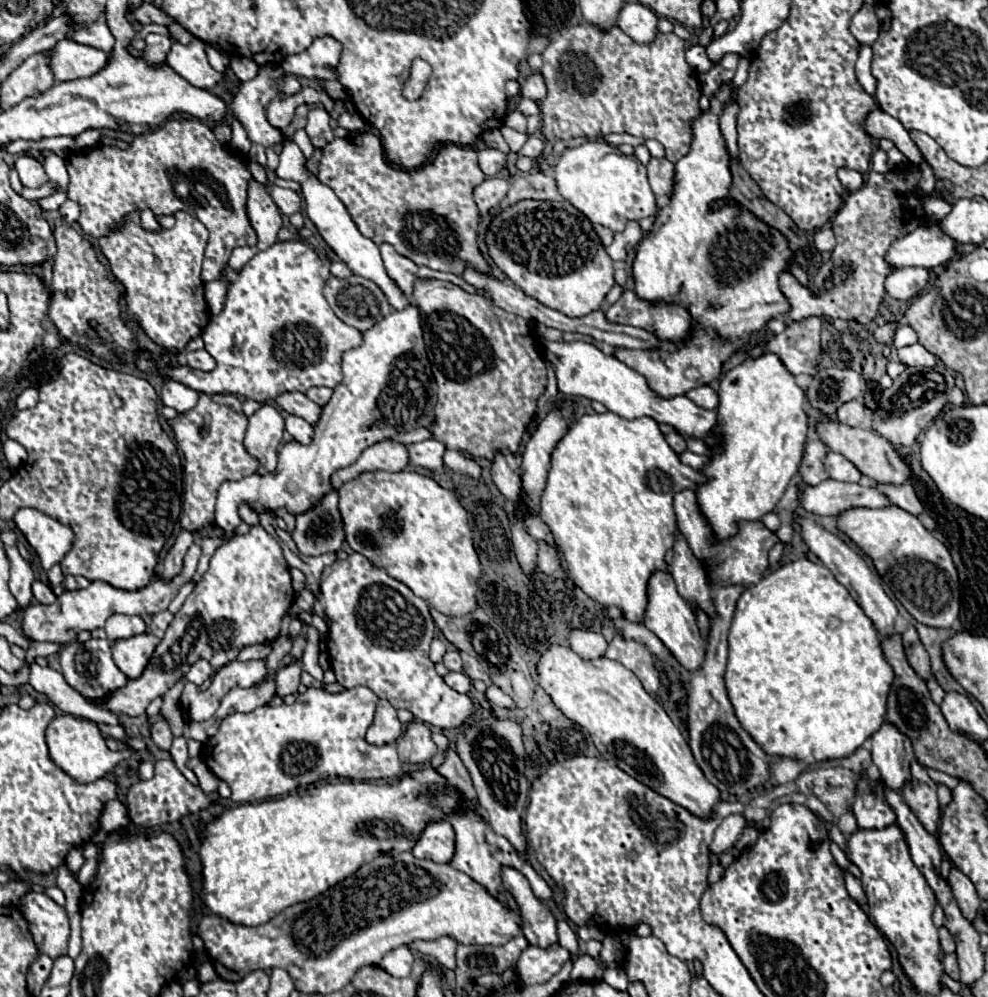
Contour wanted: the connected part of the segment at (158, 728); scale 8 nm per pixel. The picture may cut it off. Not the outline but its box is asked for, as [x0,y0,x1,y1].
[151,719,173,751]

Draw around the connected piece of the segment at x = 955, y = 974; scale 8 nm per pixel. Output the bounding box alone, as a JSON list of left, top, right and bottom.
[943,955,959,981]

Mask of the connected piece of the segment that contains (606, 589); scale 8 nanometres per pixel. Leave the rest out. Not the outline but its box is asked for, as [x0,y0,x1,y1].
[539,411,705,623]

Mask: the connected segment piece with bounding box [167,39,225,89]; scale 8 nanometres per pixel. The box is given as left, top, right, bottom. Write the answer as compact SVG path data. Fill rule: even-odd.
M193 39L189 45L173 43L167 65L185 77L191 85L201 89L213 89L217 83L225 83L225 73L215 71L203 51L203 43Z

